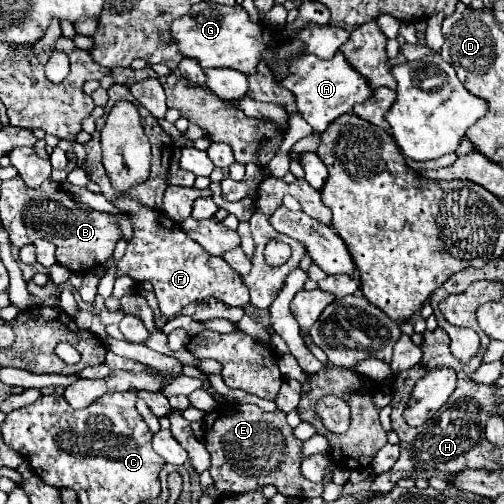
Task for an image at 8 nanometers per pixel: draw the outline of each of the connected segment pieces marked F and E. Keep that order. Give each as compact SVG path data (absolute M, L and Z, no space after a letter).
M118 195L114 199L114 207L130 217L134 229L126 255L118 261L118 273L130 275L134 281L150 281L164 317L172 319L188 303L206 297L216 297L226 305L244 309L250 307L250 295L242 277L222 257L206 253L180 229L178 223L170 221L170 217L166 217L160 209L146 207L128 195Z
M224 403L216 405L204 417L206 423L206 449L212 457L210 475L216 489L222 495L262 491L266 485L278 487L286 497L320 497L324 491L322 483L312 485L300 473L302 461L302 441L294 435L294 429L286 423L286 413L274 411L264 413L256 405Z

